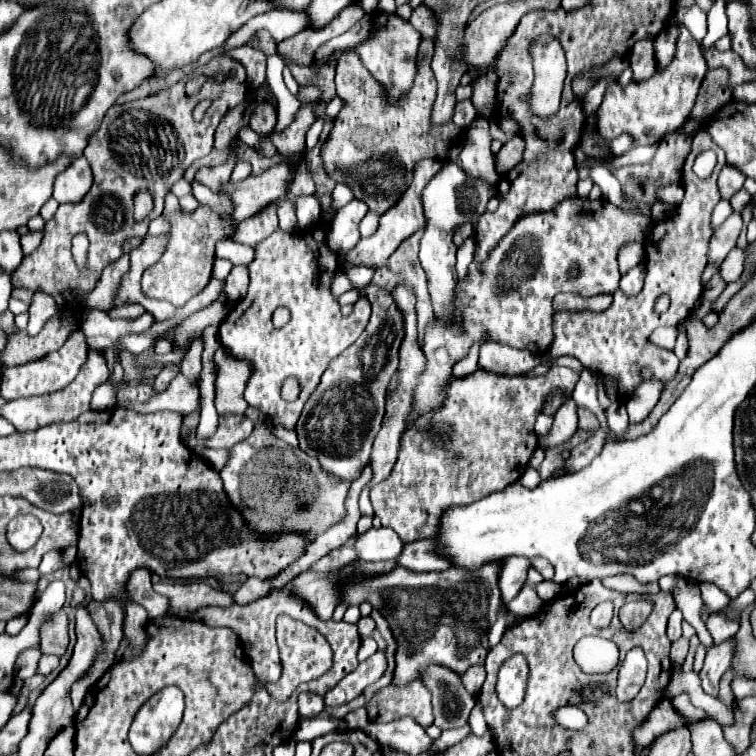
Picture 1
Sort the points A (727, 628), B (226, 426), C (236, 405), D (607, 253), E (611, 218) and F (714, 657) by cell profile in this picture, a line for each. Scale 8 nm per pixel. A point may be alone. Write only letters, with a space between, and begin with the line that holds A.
A
B
C
D E
F

